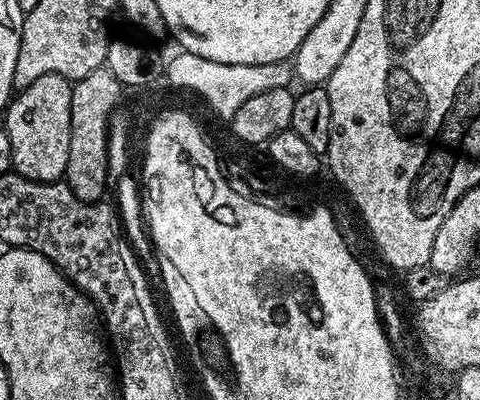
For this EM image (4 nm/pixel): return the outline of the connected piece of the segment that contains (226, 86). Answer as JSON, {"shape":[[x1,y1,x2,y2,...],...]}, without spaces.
{"shape":[[181,50,166,63,166,79,176,87,185,87,196,95,201,95,224,121,230,121,234,113,238,113,244,102,250,101,258,93,266,93,266,89,282,89,288,87,294,79,294,67,291,62,267,63,266,65,226,65,218,61,210,61,206,57,198,57,194,53]]}

